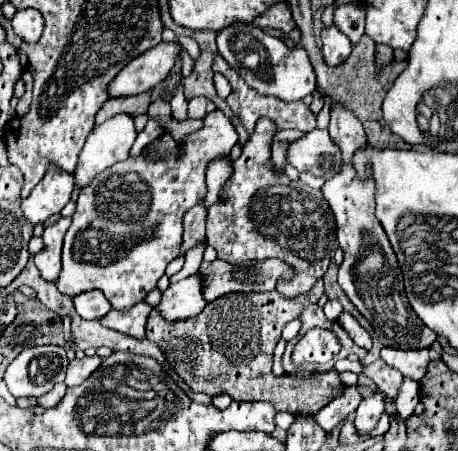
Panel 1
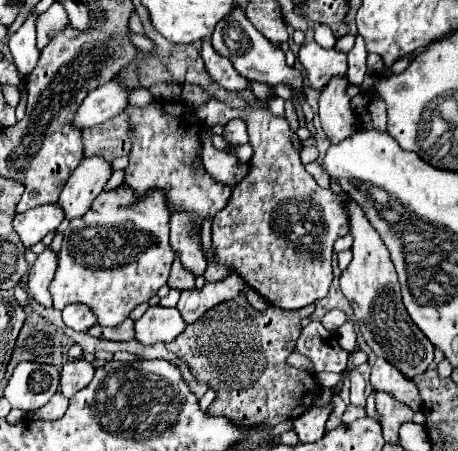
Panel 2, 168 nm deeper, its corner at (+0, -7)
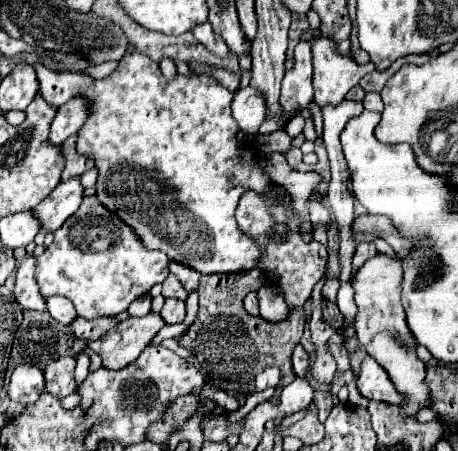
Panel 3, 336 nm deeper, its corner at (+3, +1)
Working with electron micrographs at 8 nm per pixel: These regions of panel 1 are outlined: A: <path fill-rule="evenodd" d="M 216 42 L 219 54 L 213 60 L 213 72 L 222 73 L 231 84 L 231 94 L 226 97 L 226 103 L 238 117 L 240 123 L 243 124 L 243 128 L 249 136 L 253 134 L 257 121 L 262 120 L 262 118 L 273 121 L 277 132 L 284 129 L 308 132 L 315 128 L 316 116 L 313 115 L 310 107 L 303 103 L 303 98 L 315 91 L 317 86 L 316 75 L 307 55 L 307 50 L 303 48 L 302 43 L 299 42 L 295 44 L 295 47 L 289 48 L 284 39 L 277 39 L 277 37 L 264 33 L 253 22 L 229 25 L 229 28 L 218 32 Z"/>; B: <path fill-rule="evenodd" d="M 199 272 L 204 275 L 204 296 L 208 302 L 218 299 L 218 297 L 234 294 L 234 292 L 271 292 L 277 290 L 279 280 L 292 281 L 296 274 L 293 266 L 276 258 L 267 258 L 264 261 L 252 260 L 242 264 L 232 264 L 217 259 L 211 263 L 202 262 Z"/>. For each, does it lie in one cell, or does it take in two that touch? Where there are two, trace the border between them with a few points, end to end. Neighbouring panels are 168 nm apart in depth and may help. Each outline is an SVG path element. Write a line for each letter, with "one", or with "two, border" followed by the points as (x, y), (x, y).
A: two, border (219, 53), (244, 82), (261, 95), (274, 96), (287, 102), (297, 99), (302, 100)
B: one

